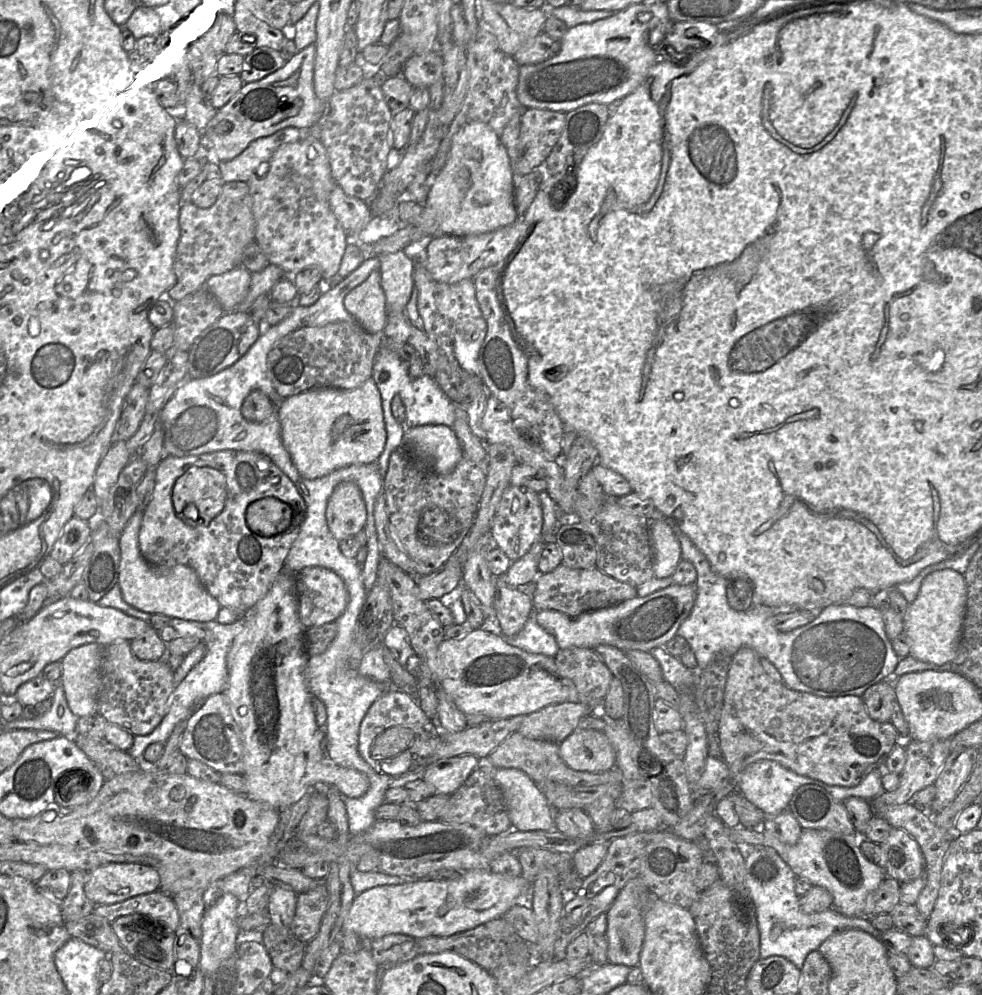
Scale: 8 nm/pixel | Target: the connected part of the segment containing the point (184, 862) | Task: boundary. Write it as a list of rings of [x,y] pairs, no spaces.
[[[145,758],[138,760],[142,769],[108,778],[98,795],[85,807],[68,815],[45,811],[28,819],[12,819],[12,830],[18,842],[40,845],[60,844],[78,849],[107,851],[153,858],[157,862],[163,892],[174,896],[186,889],[207,890],[219,880],[256,862],[268,849],[279,821],[280,811],[271,805],[238,794],[221,783],[195,778],[188,773],[173,774],[155,769]]]

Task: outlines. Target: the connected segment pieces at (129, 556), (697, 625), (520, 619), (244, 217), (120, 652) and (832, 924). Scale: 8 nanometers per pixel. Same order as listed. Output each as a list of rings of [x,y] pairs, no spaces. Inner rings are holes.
[[[136,510],[120,534],[120,567],[118,585],[124,600],[135,608],[152,614],[198,622],[215,620],[220,610],[218,601],[202,585],[195,570],[186,565],[151,566],[141,555],[138,535],[144,511]]]
[[[672,522],[674,532],[680,542],[681,558],[690,561],[696,568],[696,599],[689,616],[680,625],[677,635],[683,637],[693,651],[698,670],[703,670],[718,655],[729,654],[734,656],[742,647],[753,649],[760,658],[769,660],[779,671],[784,684],[795,691],[806,692],[820,697],[859,696],[872,685],[882,680],[895,682],[897,678],[912,672],[924,670],[951,671],[953,663],[936,665],[920,661],[909,655],[899,658],[895,653],[892,642],[887,638],[880,607],[856,607],[847,603],[836,604],[823,608],[808,624],[790,632],[780,632],[774,626],[774,618],[781,613],[797,610],[797,607],[769,607],[763,604],[754,604],[744,612],[733,610],[727,601],[727,579],[716,573],[706,556],[695,546],[689,537],[683,534],[676,523]]]
[[[503,575],[496,578],[494,615],[505,639],[517,635],[523,629],[532,611],[529,592],[509,586]]]
[[[230,179],[219,181],[219,190],[214,201],[206,207],[198,207],[192,202],[181,203],[179,211],[179,241],[174,260],[175,284],[166,292],[171,302],[181,300],[186,295],[204,288],[206,280],[213,276],[226,273],[241,264],[246,247],[255,241],[255,219],[251,206],[251,195],[248,179]]]
[[[118,640],[105,646],[97,698],[98,713],[135,736],[148,735],[167,714],[176,687],[174,671],[165,659],[140,660],[132,653],[129,641]]]
[[[768,846],[756,848],[745,860],[745,885],[756,907],[760,933],[760,958],[783,956],[800,970],[807,955],[816,951],[834,933],[844,929],[860,929],[880,938],[880,932],[864,916],[849,917],[833,907],[823,912],[807,914],[800,910],[795,893],[796,875],[778,852]]]

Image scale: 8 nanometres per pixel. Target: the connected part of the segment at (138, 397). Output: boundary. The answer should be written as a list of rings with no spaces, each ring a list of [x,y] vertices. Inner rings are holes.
[[[135,382],[123,401],[116,426],[116,439],[127,441],[138,430],[146,412],[149,388]]]

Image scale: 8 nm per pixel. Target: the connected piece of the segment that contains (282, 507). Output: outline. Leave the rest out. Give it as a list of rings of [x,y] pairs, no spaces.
[[[265,497],[250,504],[246,511],[248,527],[263,536],[283,532],[291,523],[292,507],[275,498]]]

